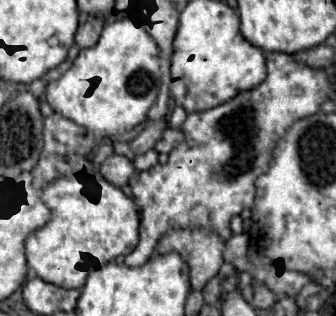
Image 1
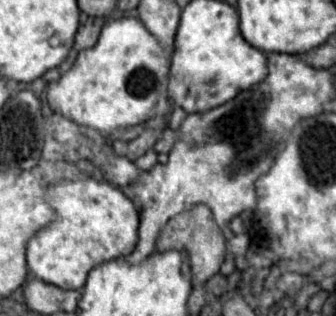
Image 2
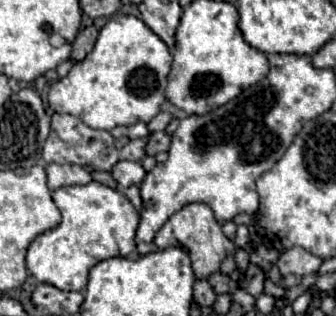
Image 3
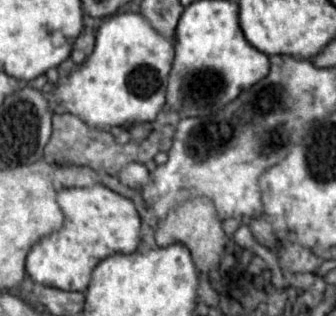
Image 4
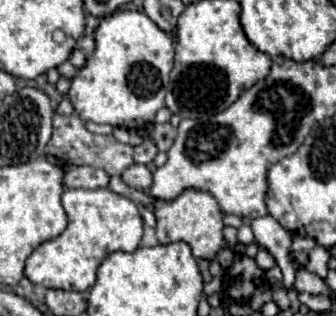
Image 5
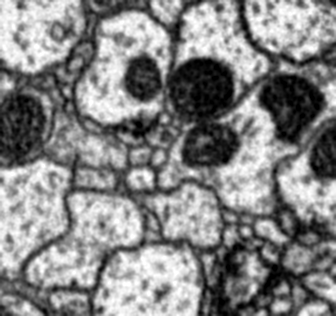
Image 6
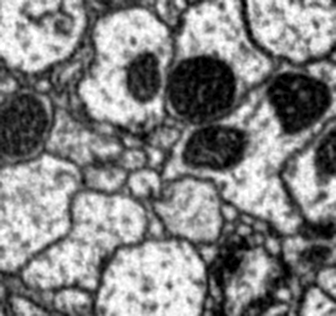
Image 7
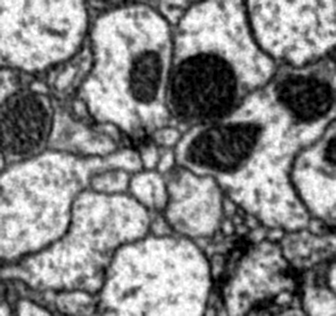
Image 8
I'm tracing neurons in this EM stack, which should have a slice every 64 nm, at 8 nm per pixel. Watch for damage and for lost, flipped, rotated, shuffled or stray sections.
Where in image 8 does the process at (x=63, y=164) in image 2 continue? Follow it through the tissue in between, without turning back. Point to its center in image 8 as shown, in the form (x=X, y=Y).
(x=113, y=182)

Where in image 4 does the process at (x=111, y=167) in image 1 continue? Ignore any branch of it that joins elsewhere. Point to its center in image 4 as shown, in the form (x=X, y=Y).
(x=135, y=176)

